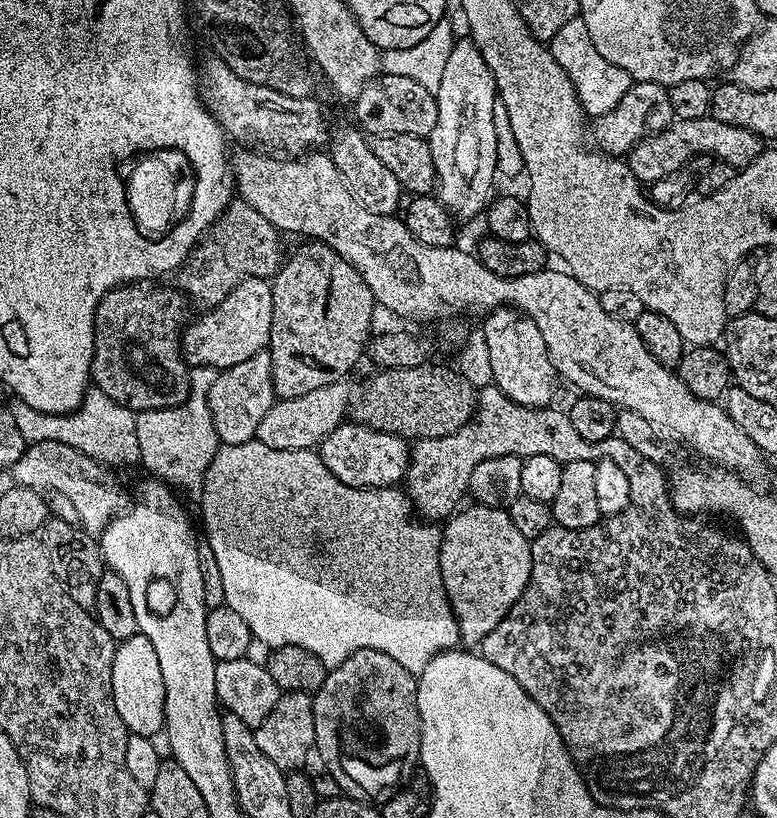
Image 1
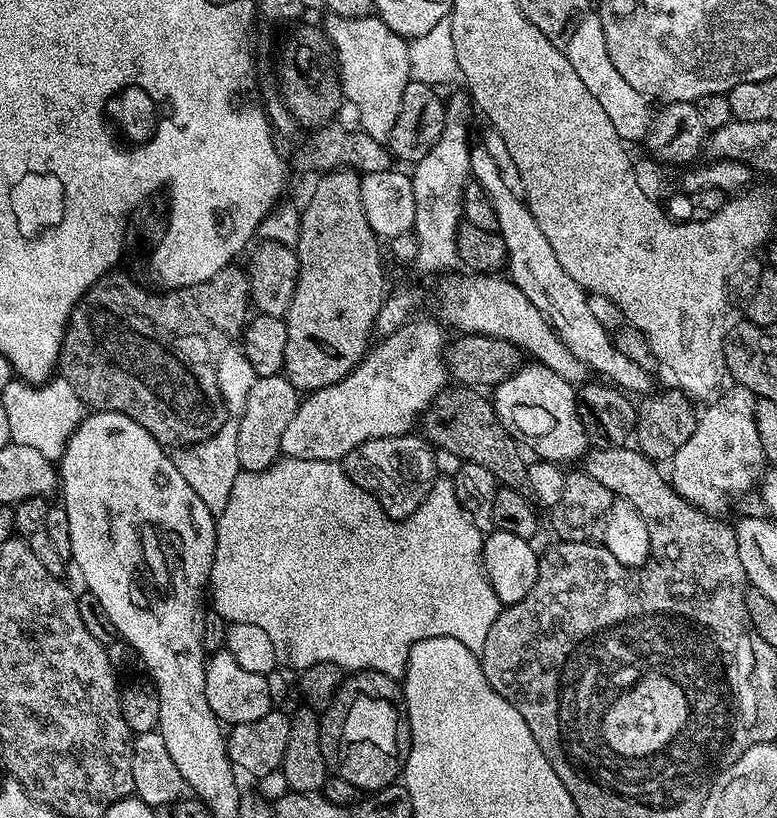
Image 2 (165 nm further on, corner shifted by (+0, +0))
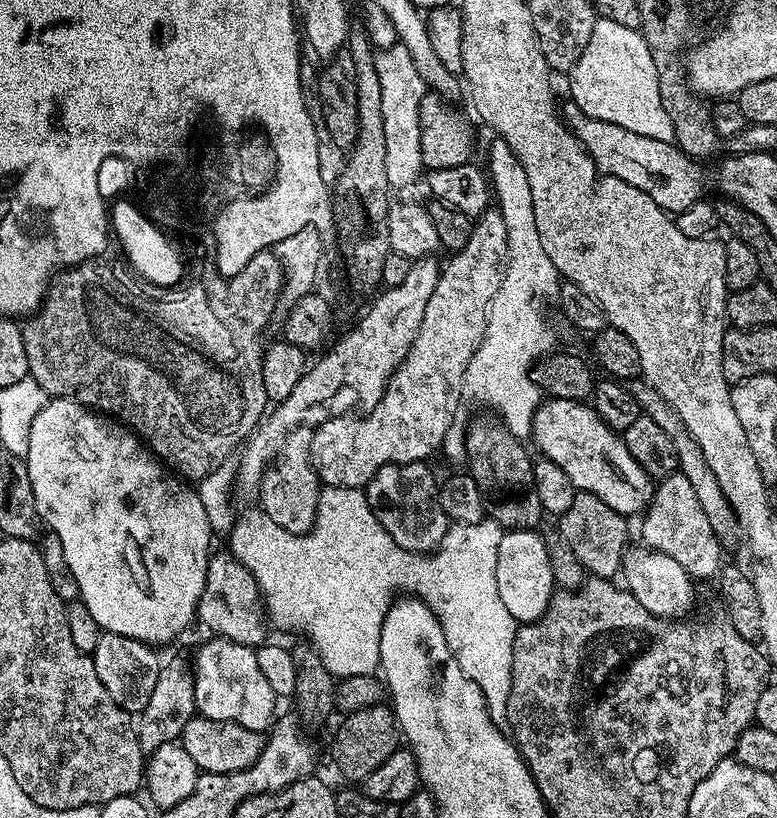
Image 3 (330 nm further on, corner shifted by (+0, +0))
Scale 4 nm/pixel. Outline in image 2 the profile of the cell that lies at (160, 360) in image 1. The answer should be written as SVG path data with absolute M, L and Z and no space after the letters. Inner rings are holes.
M229 266L218 270L218 274L214 274L214 278L201 284L171 290L152 290L156 292L147 292L142 285L135 284L128 276L104 275L97 284L90 286L90 290L86 290L84 297L77 302L70 314L68 329L64 332L64 345L60 347L59 375L66 382L70 382L70 386L74 386L78 398L82 398L82 402L89 409L98 412L117 412L126 414L126 418L134 418L134 422L138 422L138 426L146 426L146 430L150 430L150 434L154 434L157 442L169 450L187 448L189 445L202 443L204 439L210 438L219 431L226 417L223 393L218 386L219 356L224 354L228 348L233 347L235 340L232 339L235 336L237 339L241 335L246 324L246 317L250 312L248 277L243 267L236 267Z

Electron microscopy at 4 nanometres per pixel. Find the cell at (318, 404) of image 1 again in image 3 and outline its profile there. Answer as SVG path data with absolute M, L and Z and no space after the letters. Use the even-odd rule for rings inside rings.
M495 206L488 207L482 215L475 217L468 230L468 241L462 250L451 253L447 257L448 265L440 269L438 286L434 294L430 294L430 302L426 302L426 314L422 314L422 326L418 326L414 342L406 354L403 364L397 368L382 398L372 409L359 420L359 415L349 414L335 416L326 422L315 425L312 433L312 466L316 475L330 488L363 489L378 474L378 470L387 464L409 464L415 460L427 461L444 447L446 430L456 423L456 411L460 408L460 400L464 396L464 375L470 358L474 358L474 350L482 342L486 334L486 318L488 307L502 286L504 268L508 265L508 243L506 242L506 222L502 222L502 214Z

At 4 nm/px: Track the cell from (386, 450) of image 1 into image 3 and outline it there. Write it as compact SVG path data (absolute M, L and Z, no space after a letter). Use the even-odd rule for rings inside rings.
M422 460L409 464L387 464L366 485L368 505L382 530L386 530L386 534L390 534L402 550L425 554L439 546L450 527L448 516L440 505L438 476L428 466Z

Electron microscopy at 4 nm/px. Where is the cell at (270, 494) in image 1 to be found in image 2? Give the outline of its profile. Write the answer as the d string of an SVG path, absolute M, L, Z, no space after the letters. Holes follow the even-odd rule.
M281 458L261 472L239 471L234 478L233 489L226 508L216 516L216 549L210 577L210 604L216 607L218 615L224 622L254 622L274 642L274 650L284 659L303 670L330 662L345 670L371 670L384 672L396 678L401 675L406 663L406 653L419 640L430 638L454 638L462 642L471 652L479 654L486 646L486 634L490 634L490 626L502 611L498 594L484 573L484 537L485 533L462 510L458 502L458 494L454 490L452 480L437 479L428 492L428 496L404 520L389 520L382 506L362 486L358 486L344 472L343 463L334 460L303 460L302 458Z

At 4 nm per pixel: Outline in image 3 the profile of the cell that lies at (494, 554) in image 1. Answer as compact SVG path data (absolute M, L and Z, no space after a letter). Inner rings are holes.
M518 528L505 531L498 546L498 594L506 610L520 624L532 624L548 608L552 593L557 587L550 570L549 555L543 545L541 533L536 530Z

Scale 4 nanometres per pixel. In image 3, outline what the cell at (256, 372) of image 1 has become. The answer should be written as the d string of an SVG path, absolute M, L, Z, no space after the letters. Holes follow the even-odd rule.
M308 426L288 433L284 445L280 448L280 454L274 461L274 466L265 467L264 477L260 479L258 489L259 507L264 513L274 522L278 522L282 530L301 534L310 531L312 523L316 521L318 498L322 491L322 481L312 466L310 454L312 433L313 429Z

